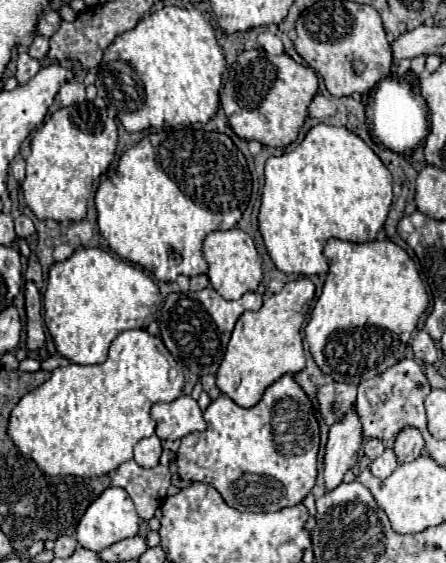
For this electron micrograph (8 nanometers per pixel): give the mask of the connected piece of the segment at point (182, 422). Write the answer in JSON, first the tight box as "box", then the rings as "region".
{"box":[150,394,206,440],"region":[[[184,394],[174,402],[154,404],[150,416],[156,420],[156,436],[160,440],[178,440],[194,430],[206,428],[198,402]]]}

